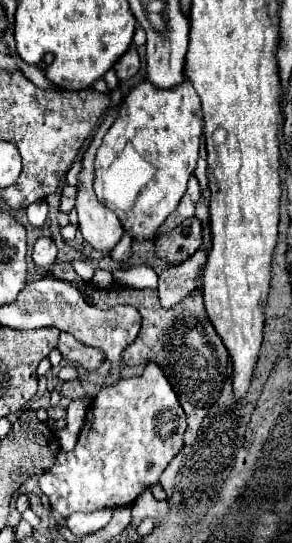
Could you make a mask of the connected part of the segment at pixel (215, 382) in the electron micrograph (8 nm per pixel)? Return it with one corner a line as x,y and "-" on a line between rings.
69,262
53,264
51,274
55,278
61,278
61,280
71,282
77,288
81,288
83,294
89,296
91,304
95,304
99,308
131,304
141,312
143,322
141,322
139,336
137,336
137,340
133,340
133,344
129,348
125,348
123,362
129,366
137,366
143,362
155,362
157,366
161,366
163,372
169,372
167,374
169,382
179,398
181,408
187,414
185,446
189,448
197,438
195,428
201,426
203,418
207,416
209,408
215,404
215,400
223,388
223,382
227,378
227,360
229,360
229,352
223,346
223,340
217,336
213,324
207,318
205,304
203,304
203,292
187,296
185,300
181,300
181,304
167,310
167,308
161,308
157,290
149,290
149,288
135,290
135,288
127,288
127,286
117,286
115,282
109,284
107,288
95,288
93,284
83,282
81,276
77,276
77,272
73,270
73,266

